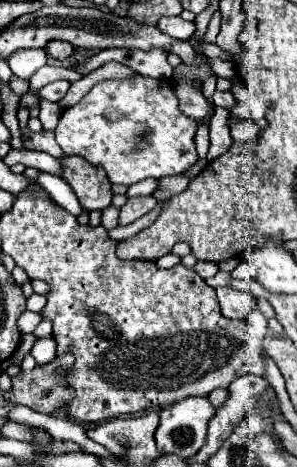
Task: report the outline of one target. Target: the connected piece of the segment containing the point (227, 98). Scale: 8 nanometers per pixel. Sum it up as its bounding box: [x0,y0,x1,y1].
[213,91,235,109]

